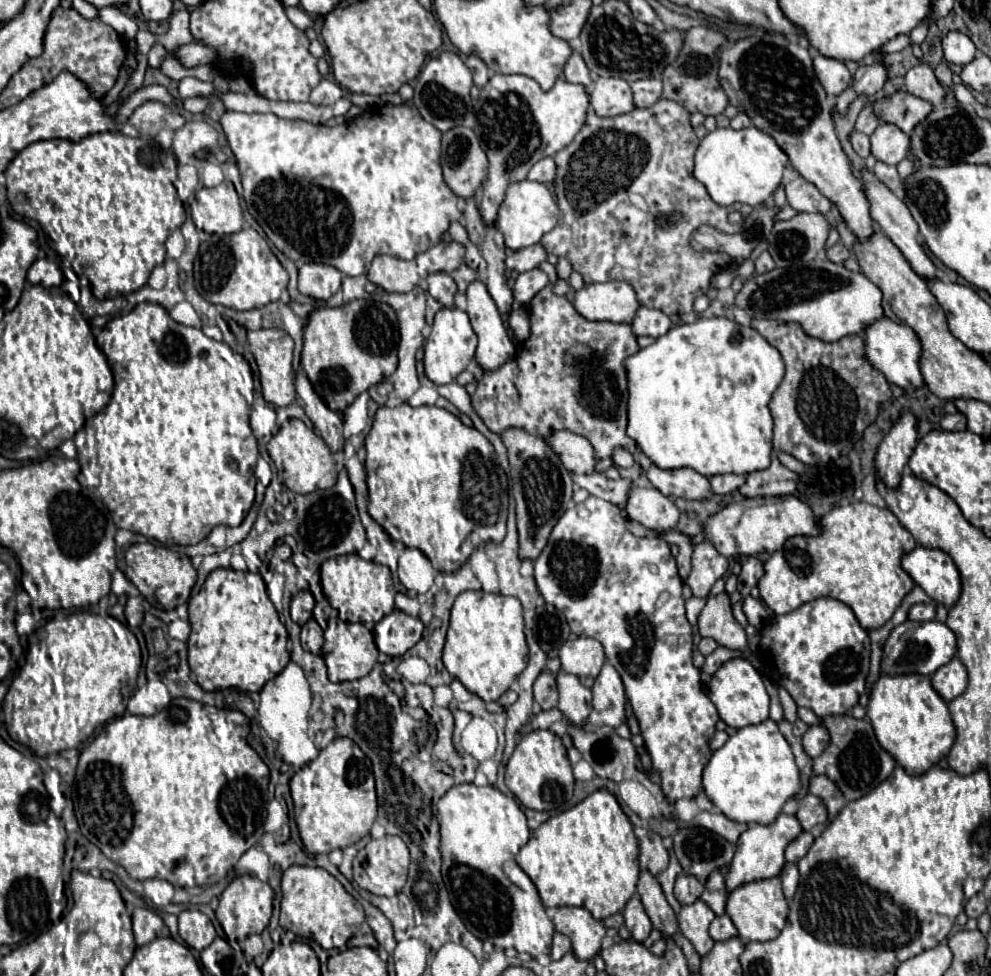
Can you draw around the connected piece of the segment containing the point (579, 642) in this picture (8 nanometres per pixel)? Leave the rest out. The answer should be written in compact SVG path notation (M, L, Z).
M575 638L559 648L559 660L569 674L595 678L605 664L605 654L601 642L593 638Z

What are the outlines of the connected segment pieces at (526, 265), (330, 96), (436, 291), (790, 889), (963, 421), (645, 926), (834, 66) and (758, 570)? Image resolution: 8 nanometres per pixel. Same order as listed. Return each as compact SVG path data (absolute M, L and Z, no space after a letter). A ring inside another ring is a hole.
M533 244L529 248L517 250L511 258L507 258L505 266L509 270L517 270L517 272L527 272L537 268L541 262L547 260L547 250L543 248L543 244Z
M323 78L311 92L311 102L319 106L335 104L339 98L343 98L343 88L337 82L327 80L327 78Z
M445 272L429 274L429 278L427 278L427 292L437 302L441 302L445 308L455 308L457 284L455 284L455 280L449 274L445 274Z
M785 864L781 870L781 882L783 882L783 894L787 900L793 898L797 884L799 884L799 870L795 864Z
M961 412L945 414L941 420L943 430L967 430L967 418Z
M633 896L627 902L627 906L623 910L623 916L625 916L625 926L629 928L631 936L637 942L645 942L653 926L651 926L651 920L649 920L649 916L647 916L647 912L645 912L645 908L643 908L643 904L637 896Z
M817 54L813 58L813 66L815 66L815 74L817 74L819 82L823 84L829 98L839 96L851 84L851 72L847 70L847 66L841 60Z
M749 556L741 564L741 574L739 574L739 590L743 596L749 596L749 590L757 586L757 582L763 578L763 562L755 556Z

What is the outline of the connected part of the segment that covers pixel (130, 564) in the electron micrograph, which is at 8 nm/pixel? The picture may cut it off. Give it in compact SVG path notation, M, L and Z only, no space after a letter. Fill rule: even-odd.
M145 542L145 544L129 546L125 560L127 560L125 576L139 588L139 592L153 606L163 608L163 610L173 610L175 606L185 604L189 600L191 588L197 580L197 572L191 566L191 560L187 554L179 554L179 552L173 552L165 546L157 546L157 544L153 546L151 542Z

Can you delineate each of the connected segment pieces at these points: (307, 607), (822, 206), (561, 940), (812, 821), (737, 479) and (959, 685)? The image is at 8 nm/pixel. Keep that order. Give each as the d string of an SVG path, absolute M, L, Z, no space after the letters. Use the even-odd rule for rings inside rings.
M301 590L291 600L291 619L295 624L305 624L311 618L311 610L315 606L315 598L309 590Z
M797 176L795 180L785 184L787 202L795 212L821 212L827 214L831 208L831 202L803 176Z
M555 932L553 934L553 946L551 946L551 960L561 960L561 956L565 954L565 952L569 952L571 950L571 946L569 946L569 938L565 938L563 934L559 934L559 932Z
M807 794L803 800L801 800L801 808L799 808L799 812L795 814L797 816L797 820L801 822L801 826L803 826L803 830L811 830L811 828L815 828L815 826L825 826L827 824L827 808L825 808L825 804L823 804L823 800L821 798L817 798L817 796L813 796L813 794Z
M721 474L711 478L711 488L715 494L731 494L743 484L745 484L745 476L737 476L737 474Z
M953 658L949 664L941 666L931 676L931 684L943 696L945 702L951 702L953 698L961 696L967 688L967 670L959 658Z

